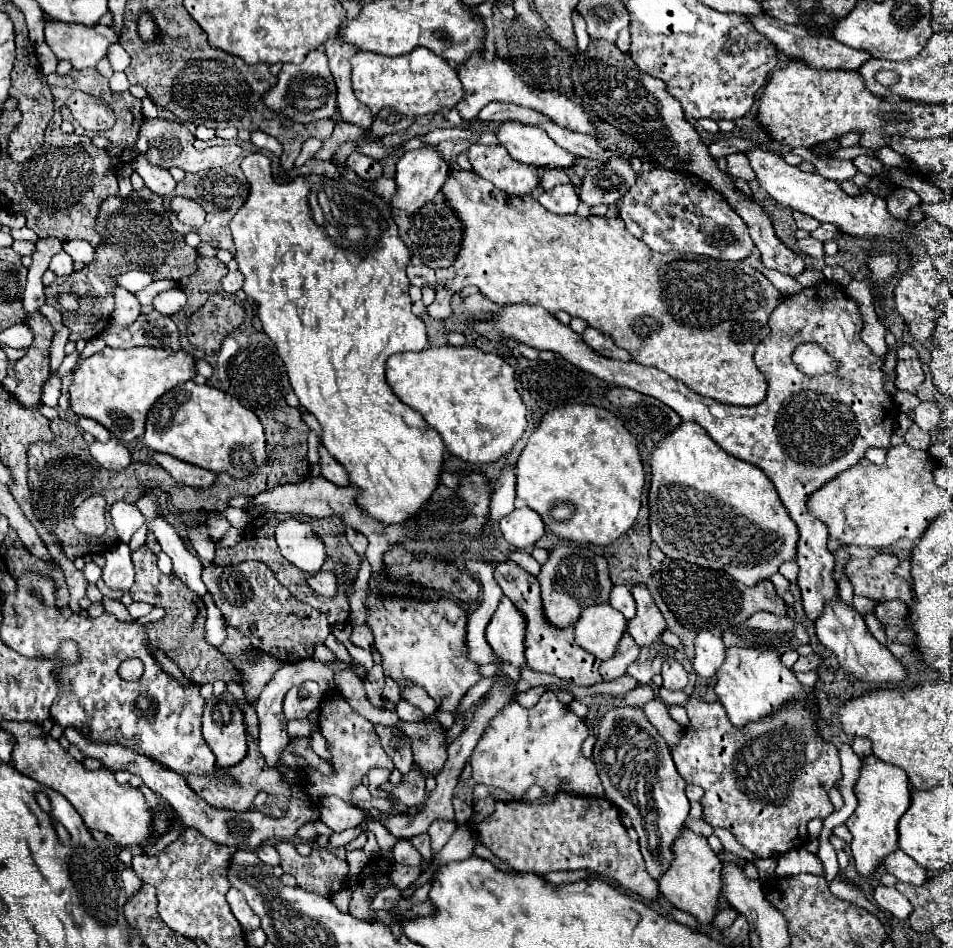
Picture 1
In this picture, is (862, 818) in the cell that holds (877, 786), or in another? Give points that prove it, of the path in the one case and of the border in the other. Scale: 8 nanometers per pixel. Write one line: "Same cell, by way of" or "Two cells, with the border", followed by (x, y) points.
Same cell, by way of (872, 802)

